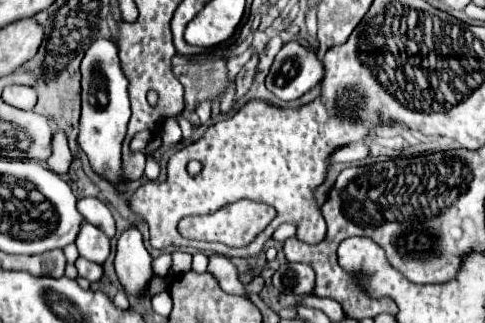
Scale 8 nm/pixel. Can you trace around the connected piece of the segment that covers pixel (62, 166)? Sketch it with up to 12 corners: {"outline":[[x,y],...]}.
{"outline":[[61,129],[53,133],[53,155],[47,165],[63,175],[69,171],[71,151]]}

